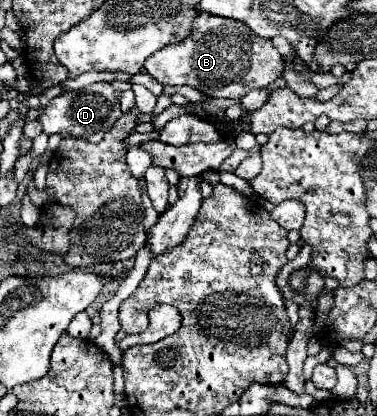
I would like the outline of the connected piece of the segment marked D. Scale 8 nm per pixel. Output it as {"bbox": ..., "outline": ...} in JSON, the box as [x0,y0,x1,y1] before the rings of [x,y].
{"bbox":[39,82,121,142],"outline":[[[97,82],[97,84],[91,84],[91,86],[87,86],[83,90],[77,90],[77,92],[63,92],[57,98],[53,98],[49,102],[49,106],[39,116],[45,134],[59,134],[63,138],[81,136],[89,142],[101,140],[101,136],[119,118],[121,118],[119,92],[107,82]]]}

